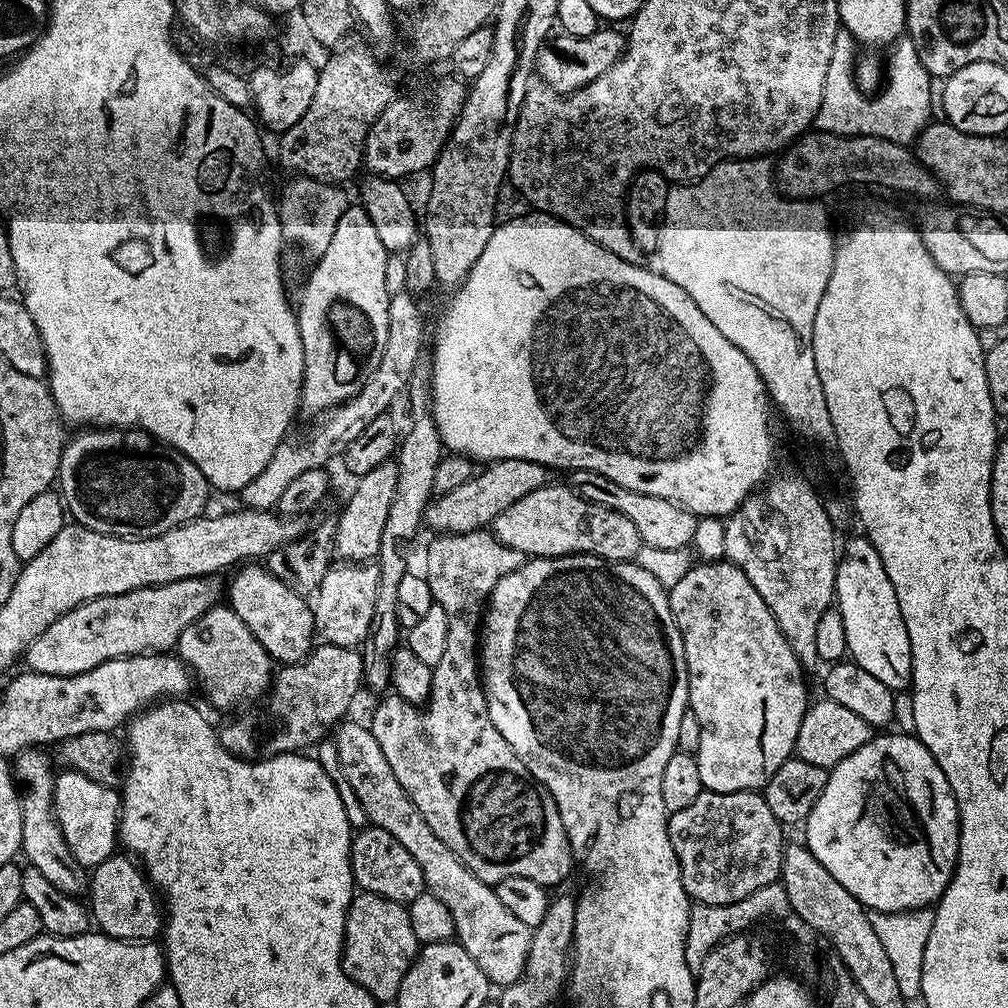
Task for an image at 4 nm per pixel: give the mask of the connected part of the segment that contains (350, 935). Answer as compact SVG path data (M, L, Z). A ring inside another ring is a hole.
M357 891L353 895L344 927L344 949L340 955L340 964L344 967L345 974L358 986L362 986L372 995L377 1002L395 1001L398 990L402 986L402 978L406 978L409 966L416 961L416 954L422 945L410 926L410 916L405 905L394 902L390 898L382 898L378 894Z

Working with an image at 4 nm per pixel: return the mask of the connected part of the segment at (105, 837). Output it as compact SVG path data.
M64 770L56 776L52 812L56 815L66 846L70 846L74 858L83 868L91 870L117 851L121 799L117 789L90 782L90 778L77 772Z

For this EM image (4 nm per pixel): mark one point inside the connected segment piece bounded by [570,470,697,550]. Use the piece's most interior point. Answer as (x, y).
(661, 523)

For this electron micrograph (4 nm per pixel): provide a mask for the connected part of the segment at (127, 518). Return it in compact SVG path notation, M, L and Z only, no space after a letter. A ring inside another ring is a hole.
M92 426L87 430L80 430L76 437L69 439L64 446L64 453L60 459L60 475L58 477L58 492L62 497L71 519L75 523L86 526L95 532L110 534L111 536L127 536L129 538L139 538L142 536L157 536L163 532L174 530L186 522L198 519L205 515L208 504L208 492L210 485L208 479L198 470L198 466L190 458L186 458L177 448L170 447L169 444L161 444L156 437L148 432L141 432L138 428L109 428L107 426Z

